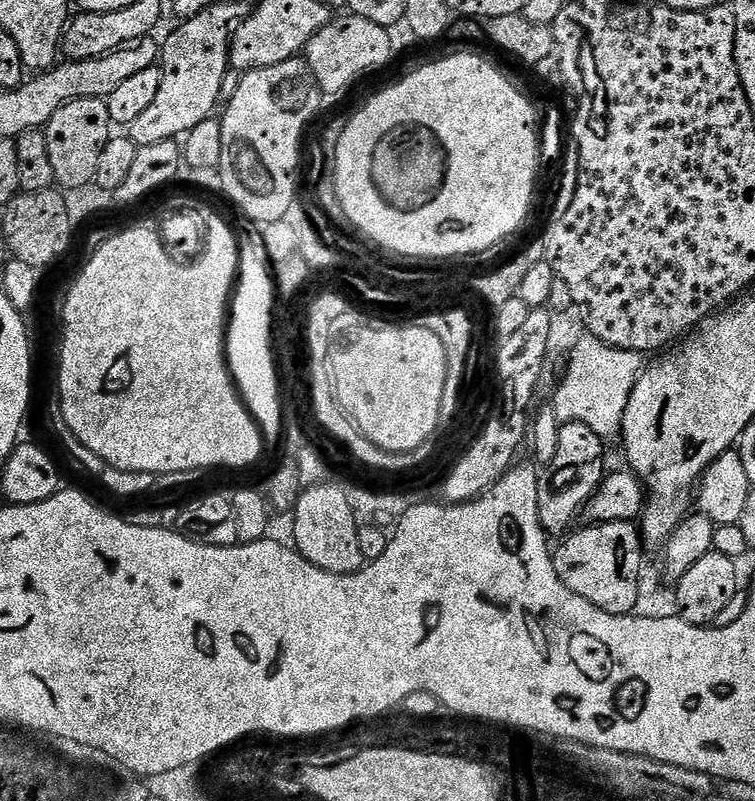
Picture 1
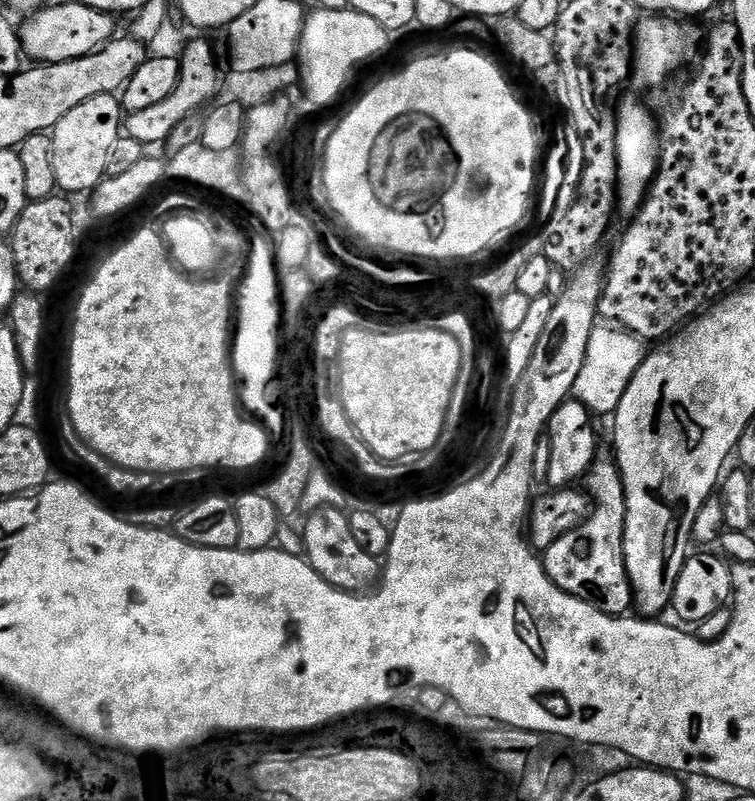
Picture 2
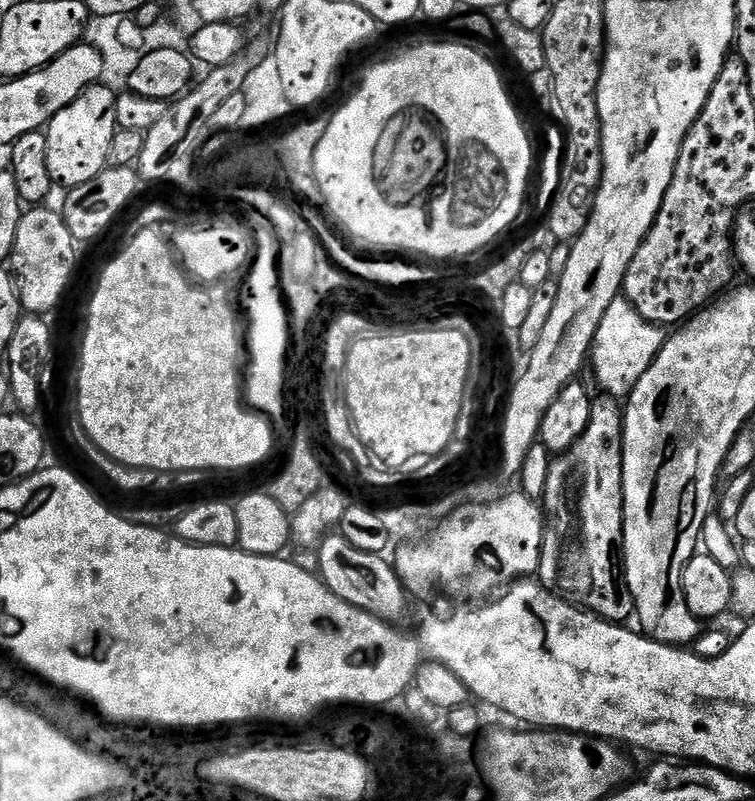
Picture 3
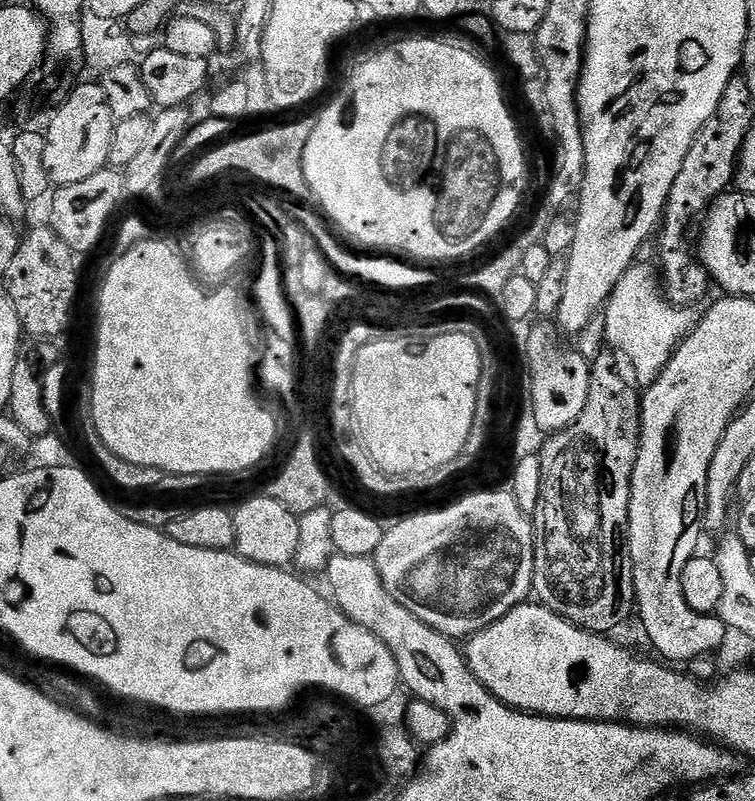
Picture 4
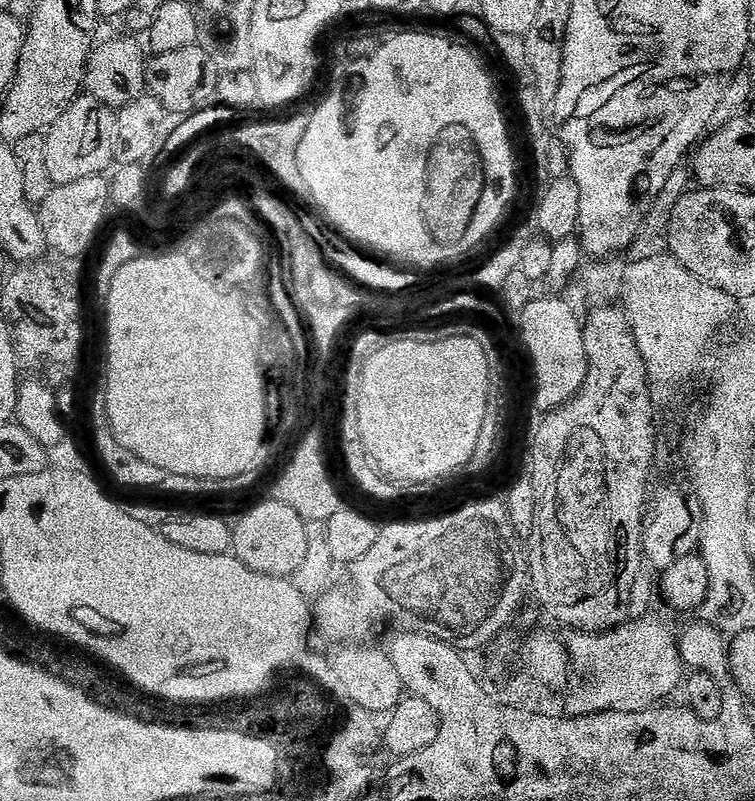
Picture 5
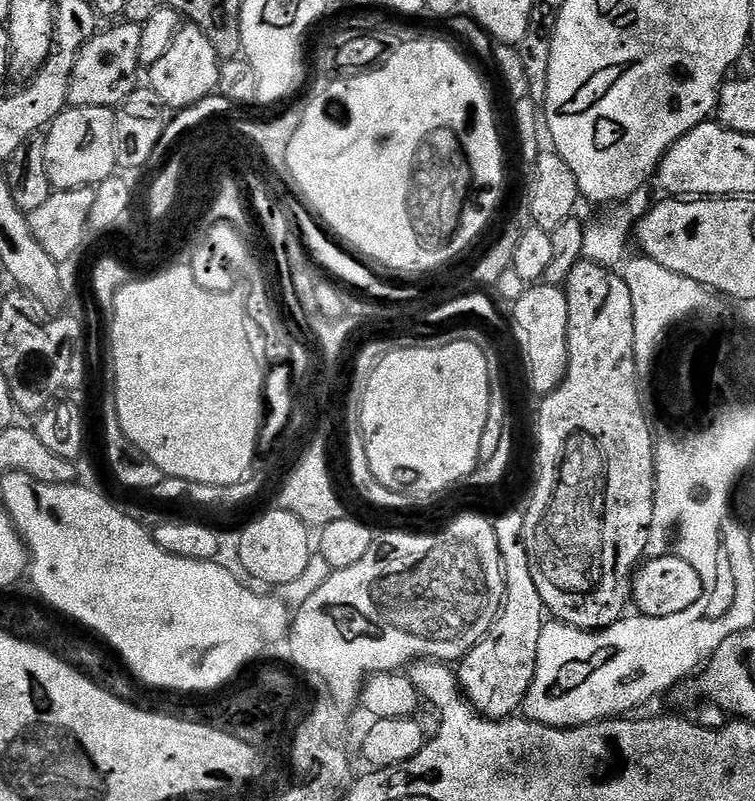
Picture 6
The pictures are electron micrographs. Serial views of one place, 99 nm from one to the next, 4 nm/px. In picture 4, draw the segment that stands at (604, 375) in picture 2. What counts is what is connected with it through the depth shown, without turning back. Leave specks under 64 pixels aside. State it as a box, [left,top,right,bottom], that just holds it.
[602,262,698,386]

